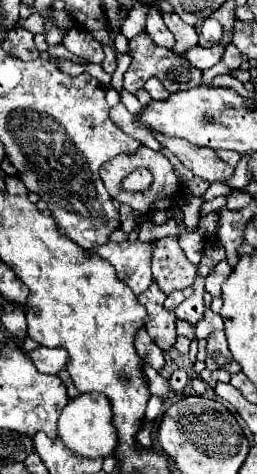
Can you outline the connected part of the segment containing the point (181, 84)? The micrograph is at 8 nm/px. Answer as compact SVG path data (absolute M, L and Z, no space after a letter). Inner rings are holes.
M141 33L141 35L137 35L135 39L129 41L129 55L131 55L131 65L129 65L127 73L125 73L125 85L123 87L127 91L131 91L131 93L135 93L137 89L141 89L149 77L157 77L165 85L165 89L169 93L201 85L201 71L199 69L195 69L193 65L189 65L175 51L155 45L153 39L147 33Z

